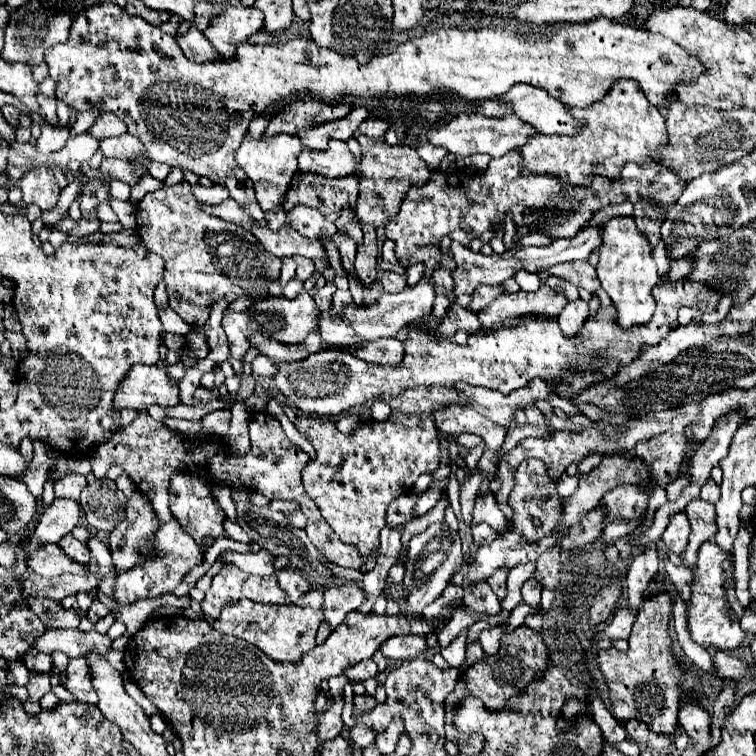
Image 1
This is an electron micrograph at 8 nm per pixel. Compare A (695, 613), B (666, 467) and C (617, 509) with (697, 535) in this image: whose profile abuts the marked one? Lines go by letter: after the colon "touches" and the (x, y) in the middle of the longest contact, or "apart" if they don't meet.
A: touches (698, 551)
B: apart
C: apart

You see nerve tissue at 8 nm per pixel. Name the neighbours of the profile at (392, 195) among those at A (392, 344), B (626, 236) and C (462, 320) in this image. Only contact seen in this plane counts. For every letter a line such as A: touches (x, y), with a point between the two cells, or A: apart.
A: apart
B: apart
C: apart

